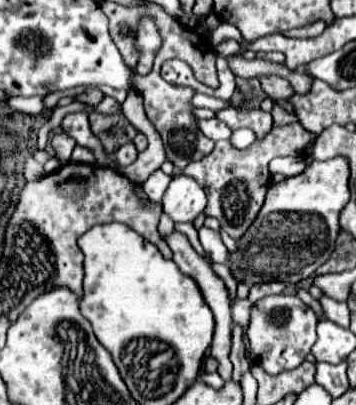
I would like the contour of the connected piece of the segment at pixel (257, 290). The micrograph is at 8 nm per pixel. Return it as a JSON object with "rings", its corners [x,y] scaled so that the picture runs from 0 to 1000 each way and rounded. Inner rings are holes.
{"rings":[[[716,699],[711,709],[705,709],[705,719],[699,719],[699,743],[711,748],[711,743],[728,743],[733,733],[744,733],[744,728],[772,728],[772,723],[795,723],[806,714],[806,704],[801,699]]]}

